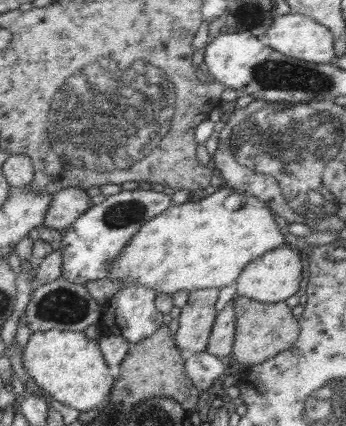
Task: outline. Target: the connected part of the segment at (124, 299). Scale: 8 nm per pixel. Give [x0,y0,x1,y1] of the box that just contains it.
[99,284,164,345]

